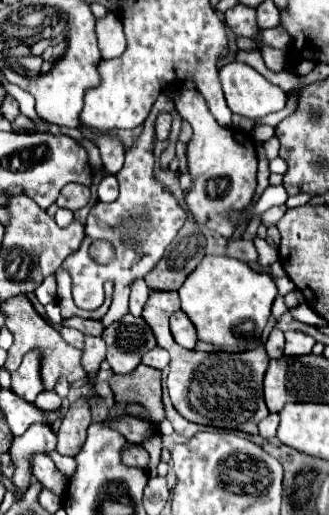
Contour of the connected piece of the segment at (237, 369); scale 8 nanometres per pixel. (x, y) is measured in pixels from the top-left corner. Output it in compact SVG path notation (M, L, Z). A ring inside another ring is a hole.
M151 291L143 319L149 323L157 345L167 349L171 355L167 387L173 407L187 419L199 425L211 425L217 429L233 429L257 435L257 425L269 415L263 401L263 375L269 365L265 347L243 351L243 353L201 353L189 351L175 343L169 331L169 317L179 311L179 295L175 291Z

